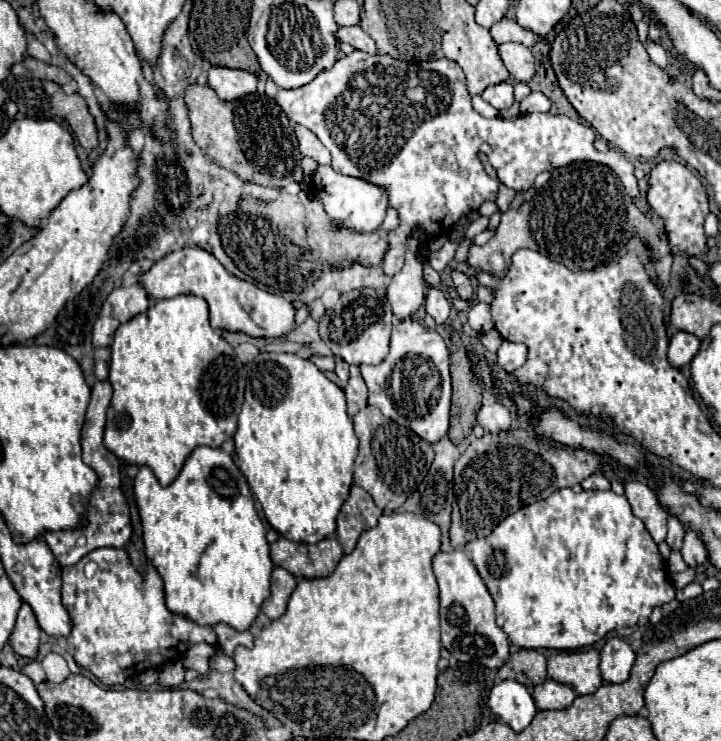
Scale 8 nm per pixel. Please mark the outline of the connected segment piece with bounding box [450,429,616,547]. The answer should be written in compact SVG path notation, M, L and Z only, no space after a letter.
M502 431L498 435L486 433L474 439L454 465L454 495L458 503L458 517L450 525L452 547L462 547L476 537L486 537L502 519L518 511L522 505L536 499L546 499L562 487L574 487L596 471L616 467L610 459L570 447L552 447L536 443L532 431Z

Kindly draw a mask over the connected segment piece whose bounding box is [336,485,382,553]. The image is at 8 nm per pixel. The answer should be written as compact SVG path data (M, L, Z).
M352 485L348 499L344 501L336 517L336 539L346 553L352 553L362 531L376 527L382 511L376 507L372 497L358 485Z

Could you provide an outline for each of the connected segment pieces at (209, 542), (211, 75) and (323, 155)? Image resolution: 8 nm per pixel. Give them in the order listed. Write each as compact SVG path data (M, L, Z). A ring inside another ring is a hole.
M196 447L190 457L186 459L182 471L178 473L178 477L168 485L162 487L156 479L156 475L152 473L150 467L142 465L136 479L134 479L134 495L136 495L136 503L138 503L138 511L140 511L140 519L142 519L142 529L144 529L144 551L146 557L152 561L152 565L156 567L156 571L160 573L160 577L164 579L164 591L166 591L166 607L172 613L190 617L192 621L200 623L200 625L216 625L216 623L228 623L230 627L244 631L250 627L250 623L256 619L260 605L264 603L264 599L268 599L268 591L270 591L270 573L274 569L270 553L268 553L268 541L266 541L266 529L262 519L258 517L256 505L254 505L254 497L250 491L250 485L246 481L246 477L242 475L242 471L238 469L234 455L228 455L226 451L222 451L220 447Z
M210 65L206 73L208 73L208 85L224 101L238 99L240 95L248 95L256 91L256 75L250 71Z
M294 125L294 131L296 131L296 137L300 141L300 151L304 157L312 157L320 165L330 163L330 151L320 143L320 139L310 129L306 129L302 125Z

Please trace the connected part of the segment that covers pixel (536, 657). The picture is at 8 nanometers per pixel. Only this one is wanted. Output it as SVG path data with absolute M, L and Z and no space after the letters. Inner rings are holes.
M520 649L518 653L512 653L498 669L498 677L516 679L532 689L534 685L546 681L546 657L534 649Z

